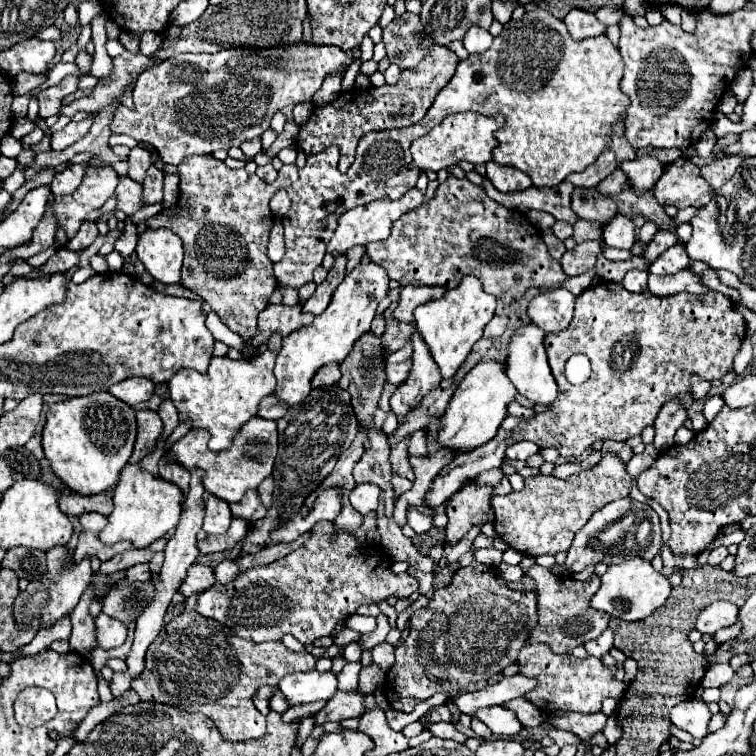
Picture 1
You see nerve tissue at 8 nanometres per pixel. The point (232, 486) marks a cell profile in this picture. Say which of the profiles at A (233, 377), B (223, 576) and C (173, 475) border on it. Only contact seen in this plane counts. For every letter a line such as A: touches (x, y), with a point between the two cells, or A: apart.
A: touches (232, 437)
B: apart
C: touches (177, 463)

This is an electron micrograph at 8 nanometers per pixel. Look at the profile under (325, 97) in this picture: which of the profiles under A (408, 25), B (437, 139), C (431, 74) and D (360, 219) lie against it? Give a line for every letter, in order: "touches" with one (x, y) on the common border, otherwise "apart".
A: apart
B: apart
C: touches (329, 102)
D: apart

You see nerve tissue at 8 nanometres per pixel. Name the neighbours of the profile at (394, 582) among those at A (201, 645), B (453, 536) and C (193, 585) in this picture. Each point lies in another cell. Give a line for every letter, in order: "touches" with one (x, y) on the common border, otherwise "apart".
A: touches (228, 627)
B: apart
C: touches (207, 588)

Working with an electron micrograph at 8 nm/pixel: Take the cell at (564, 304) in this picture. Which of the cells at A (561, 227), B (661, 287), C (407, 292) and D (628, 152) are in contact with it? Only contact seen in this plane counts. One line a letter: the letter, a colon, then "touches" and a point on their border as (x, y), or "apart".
A: apart
B: apart
C: apart
D: apart

